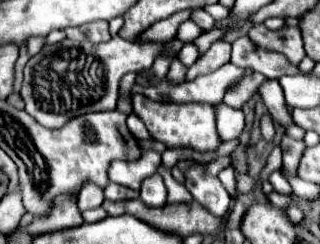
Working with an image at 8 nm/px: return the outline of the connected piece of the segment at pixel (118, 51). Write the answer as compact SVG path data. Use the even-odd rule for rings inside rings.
M113 36L109 42L77 42L65 38L59 44L45 46L39 54L31 56L21 86L25 112L31 114L45 128L61 128L75 116L85 112L101 112L117 108L119 80L127 72L151 68L155 58L165 52L165 44L157 42L127 42ZM71 56L71 58L67 58Z

